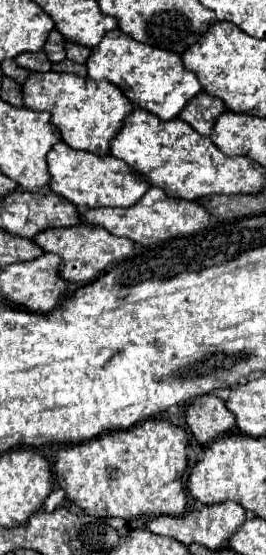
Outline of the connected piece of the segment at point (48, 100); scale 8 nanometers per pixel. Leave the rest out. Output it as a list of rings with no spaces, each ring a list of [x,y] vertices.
[[[30,73],[22,83],[22,99],[24,107],[34,111],[48,111],[52,115],[52,123],[58,127],[62,141],[80,151],[90,151],[94,155],[108,155],[110,139],[122,129],[122,121],[134,105],[106,81],[92,81],[78,77],[74,73]]]

